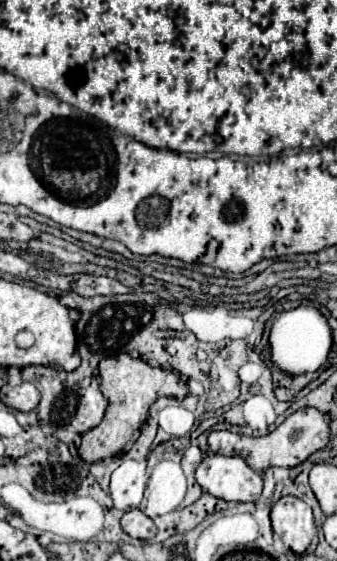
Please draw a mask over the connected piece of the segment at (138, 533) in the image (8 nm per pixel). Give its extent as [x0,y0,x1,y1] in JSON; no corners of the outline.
[122,510,158,542]

